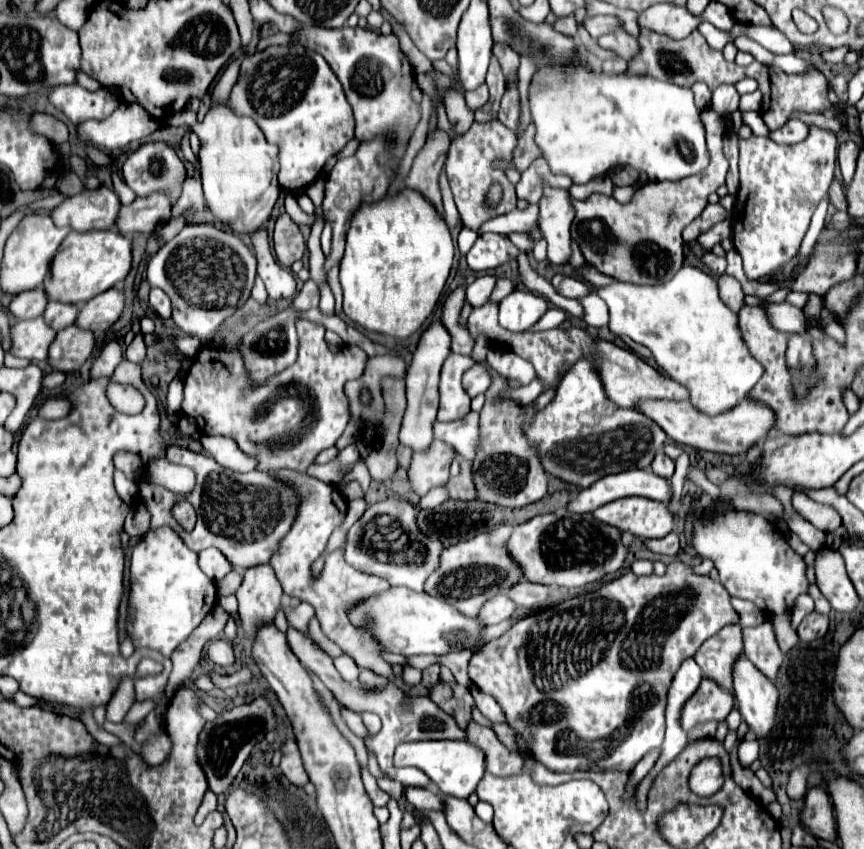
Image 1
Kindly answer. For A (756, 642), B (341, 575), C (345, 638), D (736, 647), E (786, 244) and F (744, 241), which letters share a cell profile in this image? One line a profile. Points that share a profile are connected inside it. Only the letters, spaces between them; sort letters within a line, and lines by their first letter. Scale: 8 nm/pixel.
A
B C
D
E F

